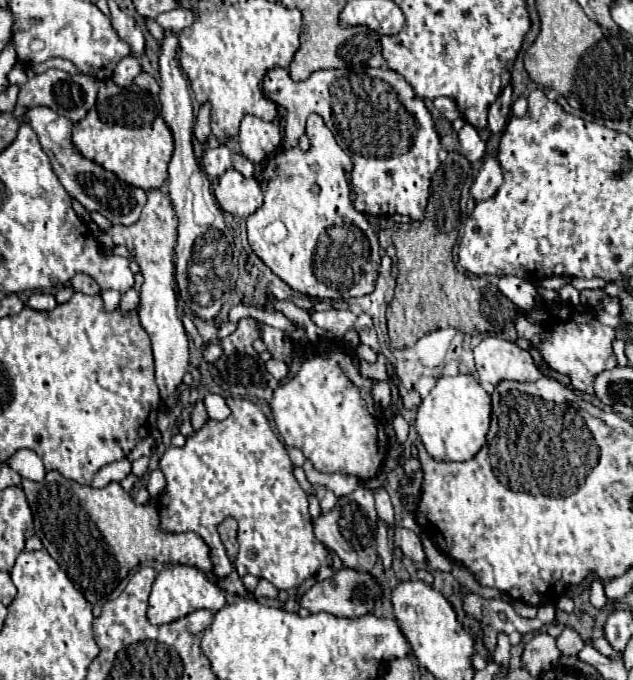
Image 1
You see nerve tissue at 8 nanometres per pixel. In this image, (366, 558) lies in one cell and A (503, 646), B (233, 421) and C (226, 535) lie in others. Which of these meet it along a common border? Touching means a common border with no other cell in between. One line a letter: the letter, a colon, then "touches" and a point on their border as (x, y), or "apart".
A: apart
B: touches (318, 539)
C: apart

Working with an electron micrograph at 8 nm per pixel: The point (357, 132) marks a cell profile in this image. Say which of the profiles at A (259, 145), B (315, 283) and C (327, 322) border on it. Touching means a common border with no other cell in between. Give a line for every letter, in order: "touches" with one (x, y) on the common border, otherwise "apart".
A: touches (282, 136)
B: touches (343, 151)
C: apart

